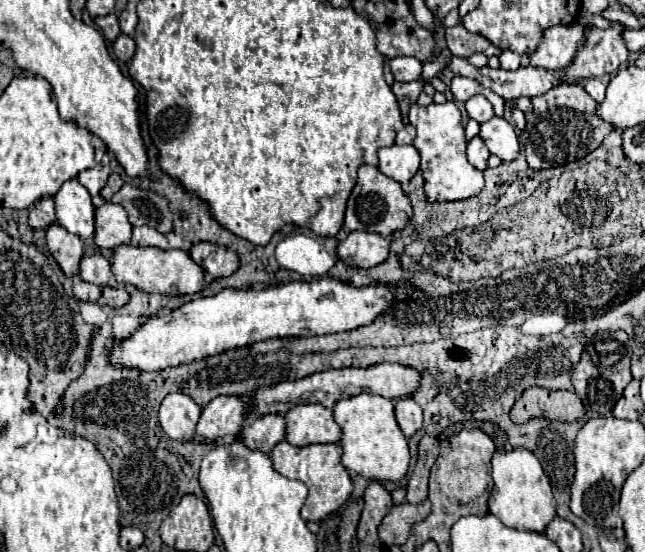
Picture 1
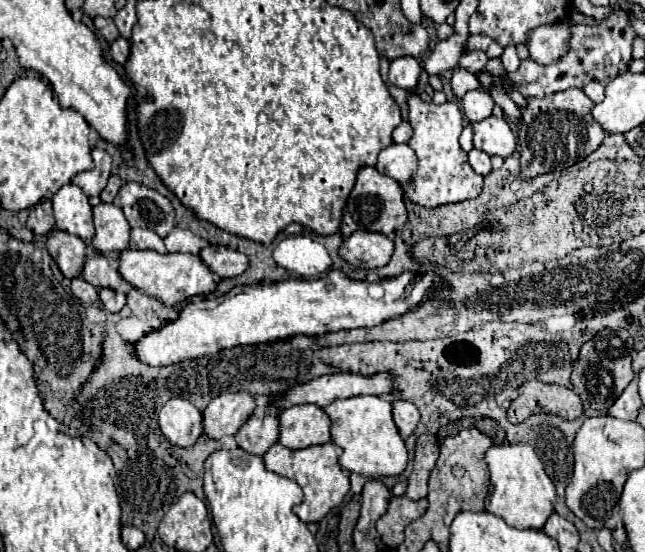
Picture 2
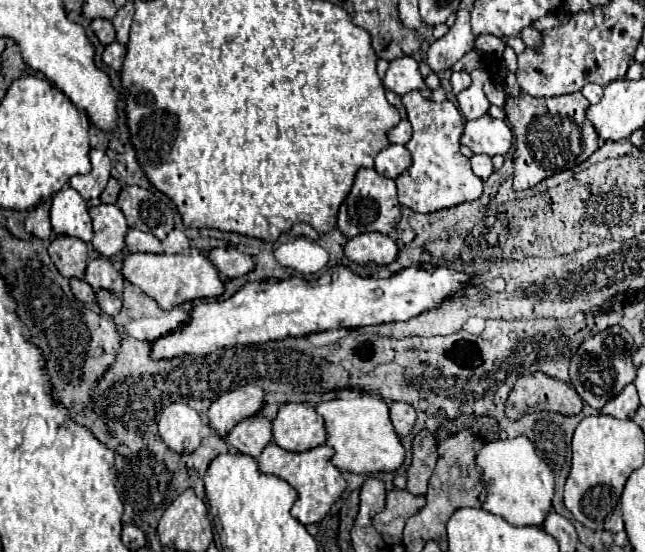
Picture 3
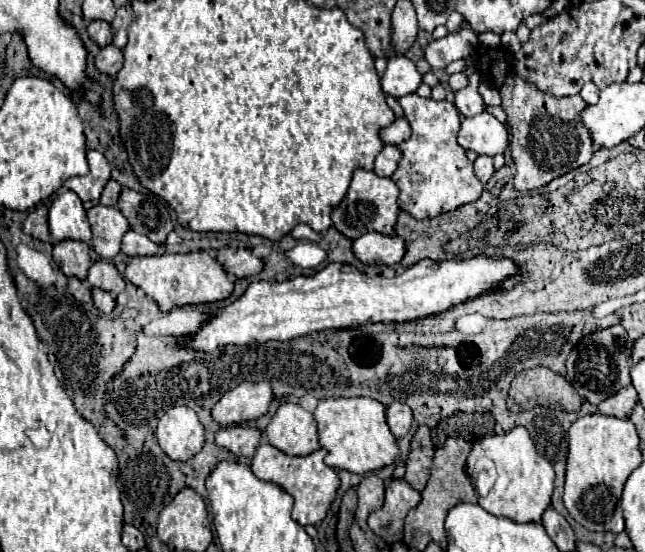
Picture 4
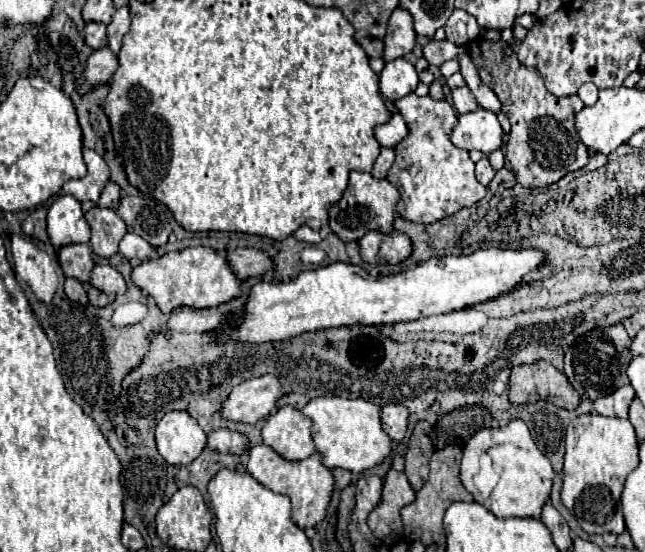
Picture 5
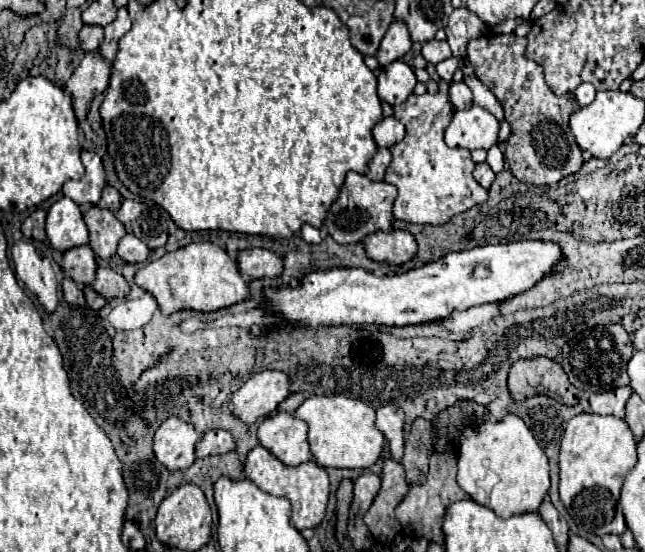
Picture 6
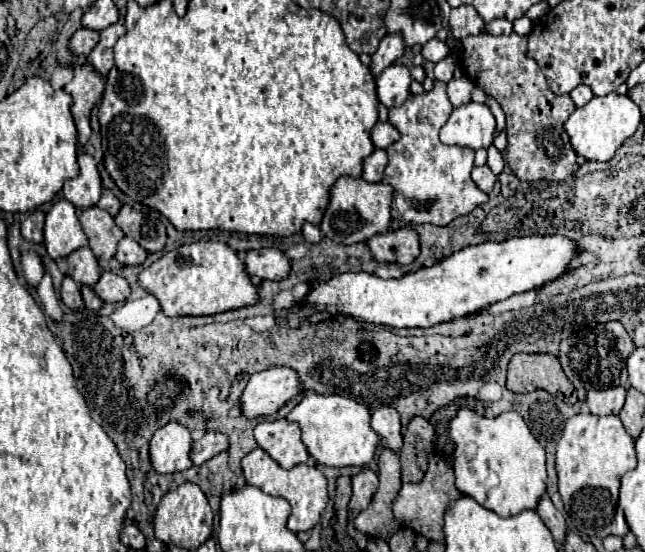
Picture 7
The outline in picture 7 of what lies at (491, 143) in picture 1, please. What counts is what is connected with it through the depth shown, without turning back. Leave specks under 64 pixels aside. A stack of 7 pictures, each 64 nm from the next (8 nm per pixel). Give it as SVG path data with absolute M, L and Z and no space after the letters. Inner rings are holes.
M470 102L466 106L454 108L448 122L440 130L440 140L448 146L464 148L488 148L494 142L496 120L488 106Z

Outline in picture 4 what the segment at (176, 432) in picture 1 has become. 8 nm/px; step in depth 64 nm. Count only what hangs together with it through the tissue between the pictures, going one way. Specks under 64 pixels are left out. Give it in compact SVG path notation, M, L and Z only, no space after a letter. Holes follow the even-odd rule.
M174 406L158 422L156 438L172 460L190 460L204 446L204 426L188 406Z

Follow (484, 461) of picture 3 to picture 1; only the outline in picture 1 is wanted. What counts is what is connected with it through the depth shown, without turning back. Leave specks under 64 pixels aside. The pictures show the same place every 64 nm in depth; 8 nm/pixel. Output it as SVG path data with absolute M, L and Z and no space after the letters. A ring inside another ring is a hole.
M510 450L496 452L492 458L492 478L494 490L488 500L490 512L502 520L508 528L544 532L546 526L556 516L556 500L552 496L552 486L544 474L538 458L530 450Z

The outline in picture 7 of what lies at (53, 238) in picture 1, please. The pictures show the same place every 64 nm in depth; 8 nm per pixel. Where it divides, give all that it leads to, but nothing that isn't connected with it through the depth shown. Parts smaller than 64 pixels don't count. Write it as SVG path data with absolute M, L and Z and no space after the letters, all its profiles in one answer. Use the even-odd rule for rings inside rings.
M88 246L78 248L66 256L68 262L68 276L82 286L94 286L100 278L100 266L96 256Z

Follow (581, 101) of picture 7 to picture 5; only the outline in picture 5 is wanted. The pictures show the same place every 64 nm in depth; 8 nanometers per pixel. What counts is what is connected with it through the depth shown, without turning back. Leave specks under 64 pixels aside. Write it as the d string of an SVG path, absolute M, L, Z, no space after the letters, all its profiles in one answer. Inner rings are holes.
M586 82L586 84L580 86L578 96L580 96L580 100L582 100L586 106L592 106L592 104L598 100L598 88L596 88L592 82Z

